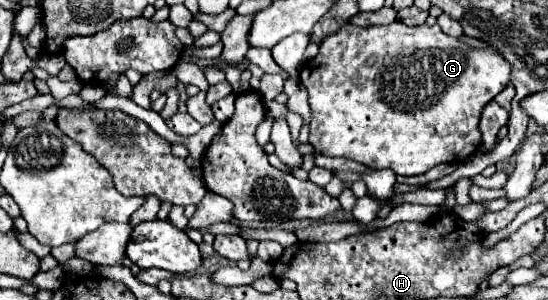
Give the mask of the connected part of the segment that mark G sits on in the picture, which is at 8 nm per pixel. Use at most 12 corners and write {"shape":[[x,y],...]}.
{"shape":[[345,23],[305,61],[309,143],[463,163],[511,81],[439,25]]}

